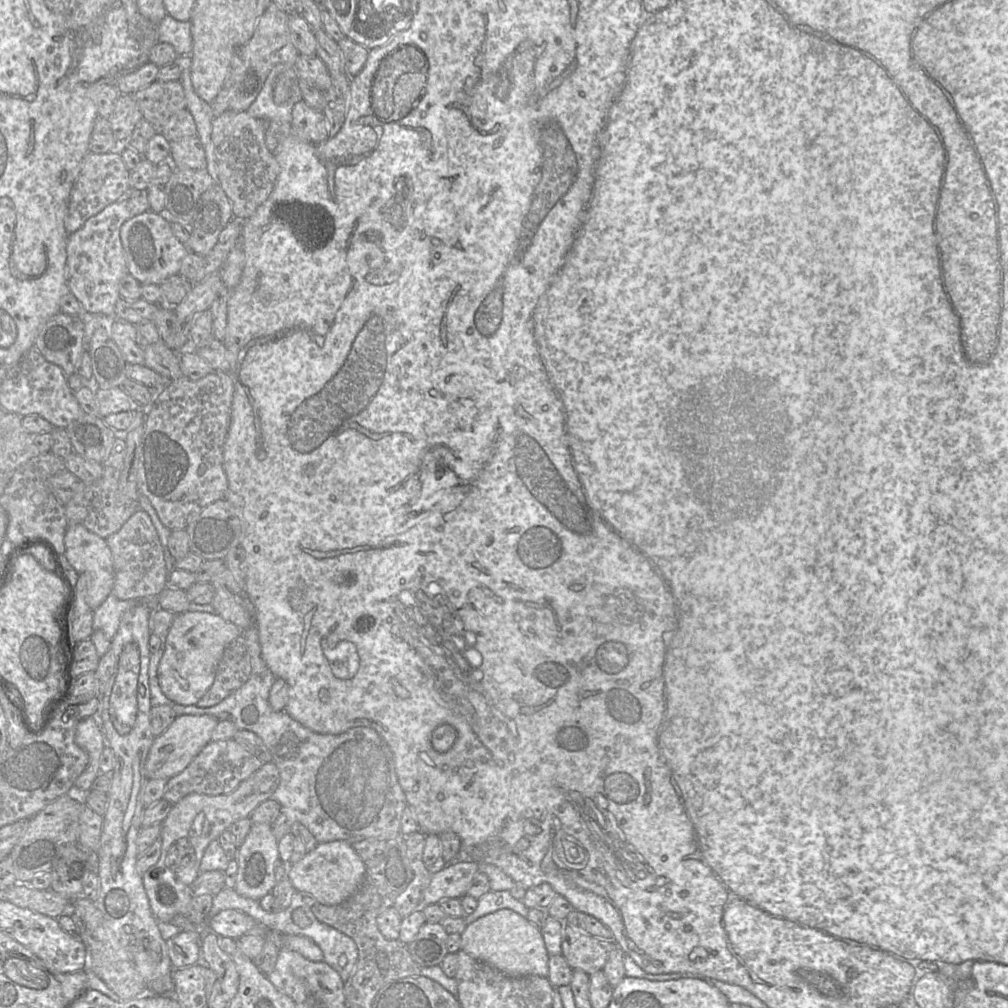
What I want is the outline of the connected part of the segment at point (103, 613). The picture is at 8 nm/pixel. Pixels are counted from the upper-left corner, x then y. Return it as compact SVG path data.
M113 595L93 611L93 628L101 631L111 641L115 636L122 615L136 603L148 605L150 609L158 608L156 598L143 598L142 600L120 600Z

